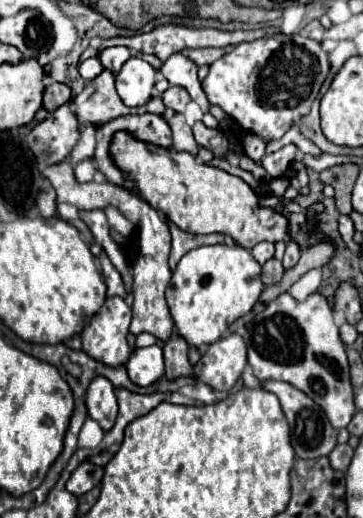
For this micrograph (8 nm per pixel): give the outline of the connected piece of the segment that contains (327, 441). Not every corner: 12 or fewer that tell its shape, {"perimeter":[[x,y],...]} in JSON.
{"perimeter":[[266,380],[278,396],[298,458],[336,446],[322,408],[288,382]]}

